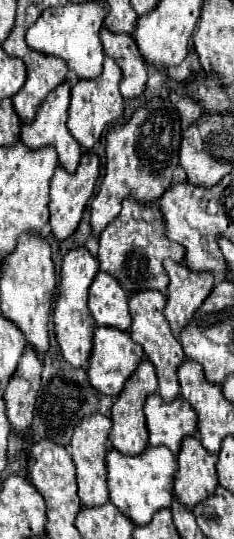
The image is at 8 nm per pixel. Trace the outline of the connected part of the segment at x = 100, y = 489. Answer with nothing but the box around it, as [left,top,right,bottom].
[70,414,112,506]

